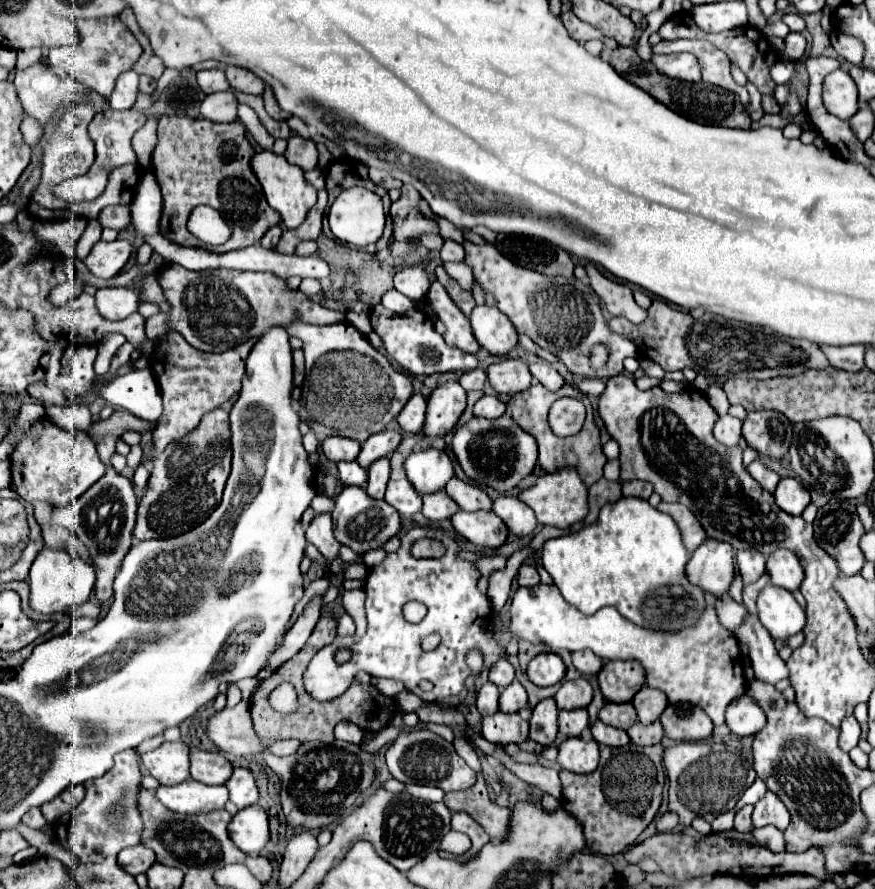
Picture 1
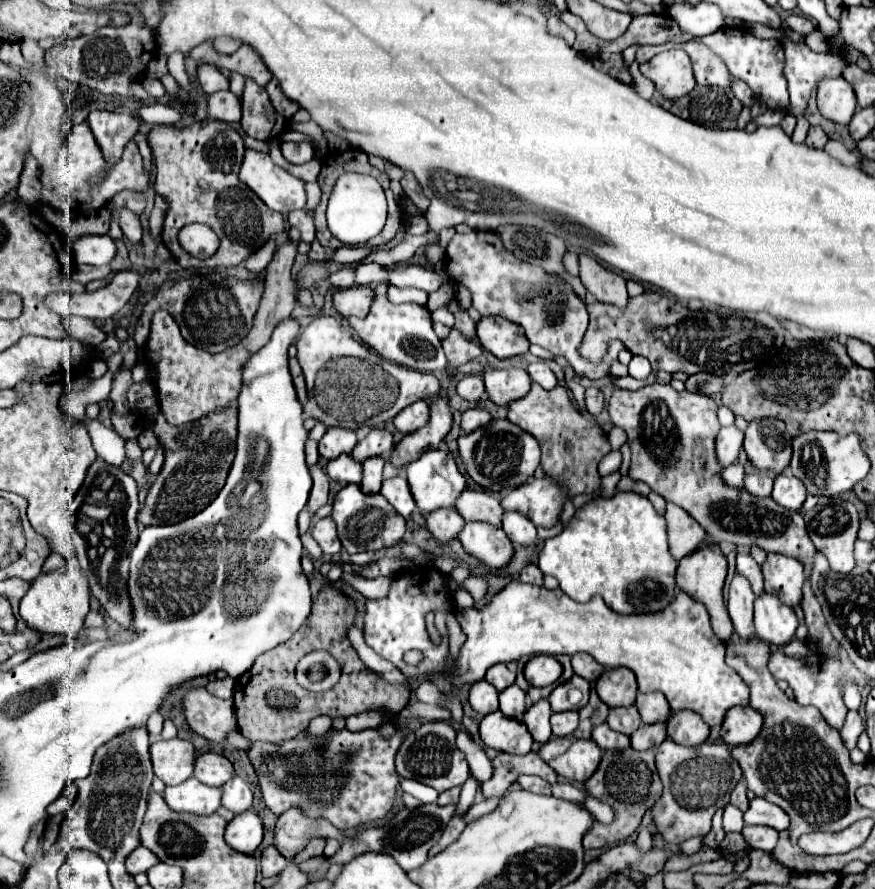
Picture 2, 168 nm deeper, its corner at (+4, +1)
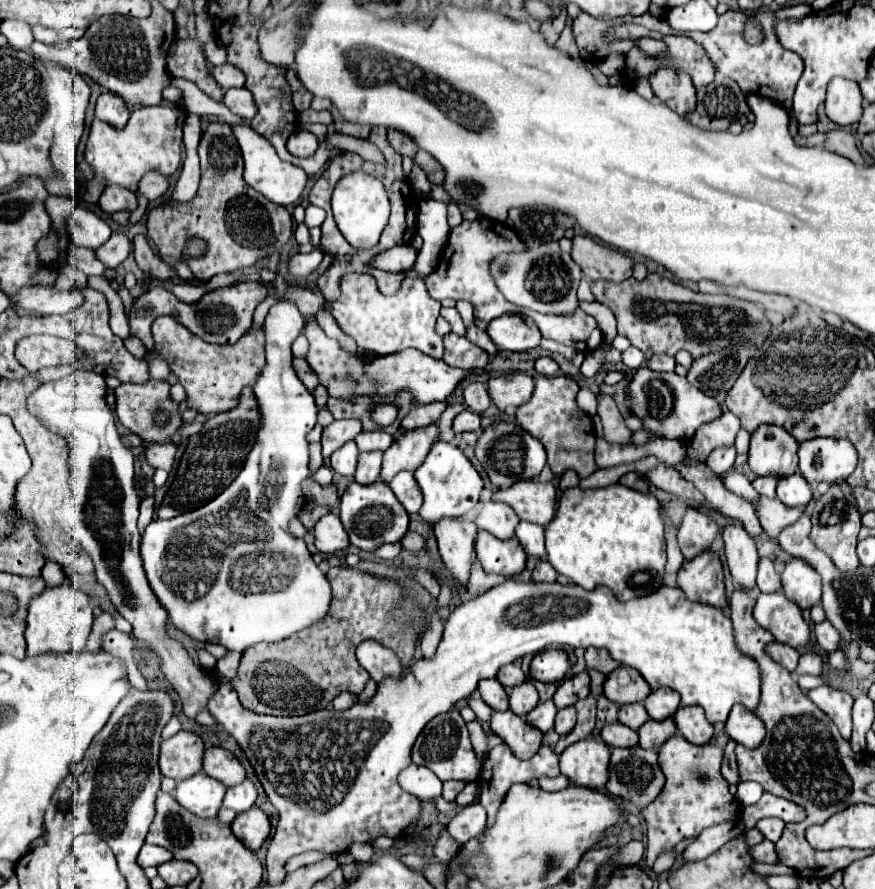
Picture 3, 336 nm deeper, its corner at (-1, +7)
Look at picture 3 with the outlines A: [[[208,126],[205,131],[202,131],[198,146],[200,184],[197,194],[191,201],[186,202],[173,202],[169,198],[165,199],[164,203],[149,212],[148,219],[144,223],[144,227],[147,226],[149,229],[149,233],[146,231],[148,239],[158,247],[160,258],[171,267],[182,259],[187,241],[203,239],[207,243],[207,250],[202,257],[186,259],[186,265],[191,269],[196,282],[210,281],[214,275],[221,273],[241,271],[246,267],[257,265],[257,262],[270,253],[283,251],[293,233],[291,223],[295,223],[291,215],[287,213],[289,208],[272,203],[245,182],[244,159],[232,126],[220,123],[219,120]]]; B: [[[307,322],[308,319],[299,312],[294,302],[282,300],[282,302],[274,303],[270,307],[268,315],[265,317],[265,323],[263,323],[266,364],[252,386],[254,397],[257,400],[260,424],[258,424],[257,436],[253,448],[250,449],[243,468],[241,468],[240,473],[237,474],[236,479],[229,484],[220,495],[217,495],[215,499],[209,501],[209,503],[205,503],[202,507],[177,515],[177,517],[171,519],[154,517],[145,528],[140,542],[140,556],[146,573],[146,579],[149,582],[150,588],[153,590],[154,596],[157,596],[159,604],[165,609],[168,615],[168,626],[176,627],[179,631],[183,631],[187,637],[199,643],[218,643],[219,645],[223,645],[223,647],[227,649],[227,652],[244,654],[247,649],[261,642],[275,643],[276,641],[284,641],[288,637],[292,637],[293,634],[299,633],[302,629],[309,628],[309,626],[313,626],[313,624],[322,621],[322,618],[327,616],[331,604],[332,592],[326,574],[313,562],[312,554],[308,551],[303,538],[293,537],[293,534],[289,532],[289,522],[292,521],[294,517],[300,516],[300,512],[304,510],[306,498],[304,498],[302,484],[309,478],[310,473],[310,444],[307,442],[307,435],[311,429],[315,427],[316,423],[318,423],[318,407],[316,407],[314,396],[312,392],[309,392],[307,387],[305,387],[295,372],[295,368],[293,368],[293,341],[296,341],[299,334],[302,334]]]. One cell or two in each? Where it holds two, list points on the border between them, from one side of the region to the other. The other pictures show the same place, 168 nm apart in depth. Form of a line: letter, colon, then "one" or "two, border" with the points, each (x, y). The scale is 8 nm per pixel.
A: one
B: one

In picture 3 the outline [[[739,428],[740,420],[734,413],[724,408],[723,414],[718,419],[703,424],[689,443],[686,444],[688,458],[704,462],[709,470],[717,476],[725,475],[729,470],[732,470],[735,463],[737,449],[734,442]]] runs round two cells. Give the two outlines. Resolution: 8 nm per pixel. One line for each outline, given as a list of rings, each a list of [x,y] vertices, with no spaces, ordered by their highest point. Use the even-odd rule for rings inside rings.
[[[724,408],[718,419],[703,424],[686,444],[688,458],[705,462],[717,446],[734,445],[739,428],[740,420]]]
[[[735,444],[717,446],[717,448],[711,450],[704,463],[707,464],[707,467],[712,473],[721,477],[725,473],[728,473],[729,470],[732,470],[736,456],[737,449]]]

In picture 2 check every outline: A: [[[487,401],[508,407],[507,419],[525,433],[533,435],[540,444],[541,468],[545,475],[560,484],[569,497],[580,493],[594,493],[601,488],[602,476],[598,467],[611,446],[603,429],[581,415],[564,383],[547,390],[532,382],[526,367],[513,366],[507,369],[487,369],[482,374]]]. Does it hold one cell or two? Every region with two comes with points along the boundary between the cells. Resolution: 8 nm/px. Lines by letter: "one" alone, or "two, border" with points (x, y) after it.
A: two, border (533, 382), (527, 393), (507, 406)

